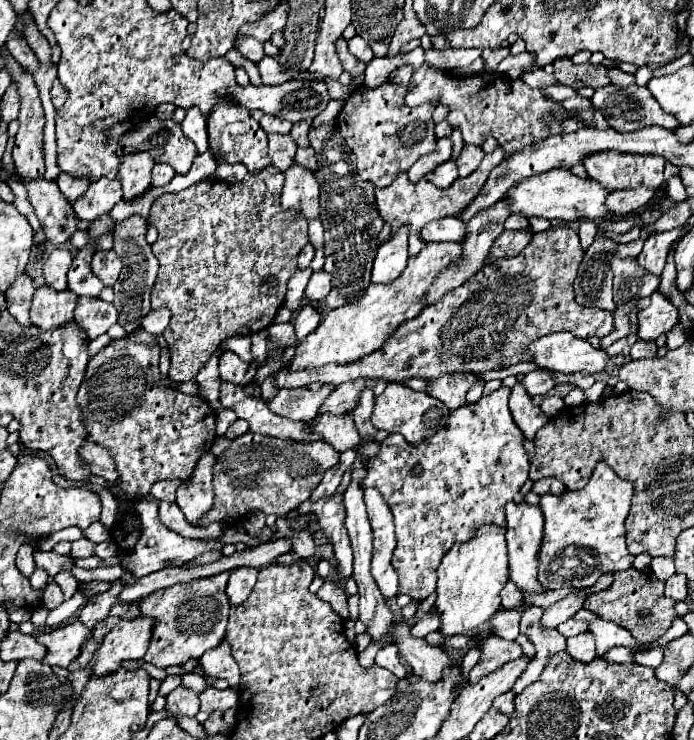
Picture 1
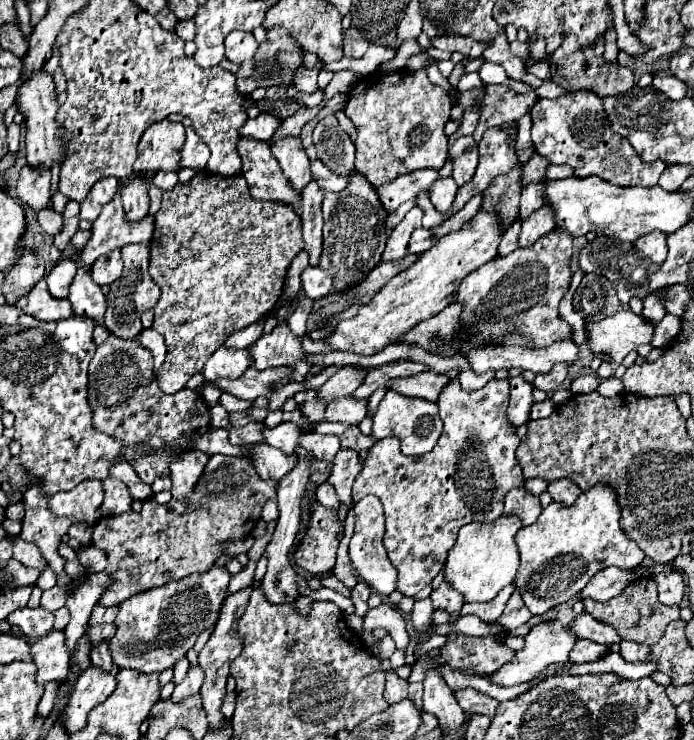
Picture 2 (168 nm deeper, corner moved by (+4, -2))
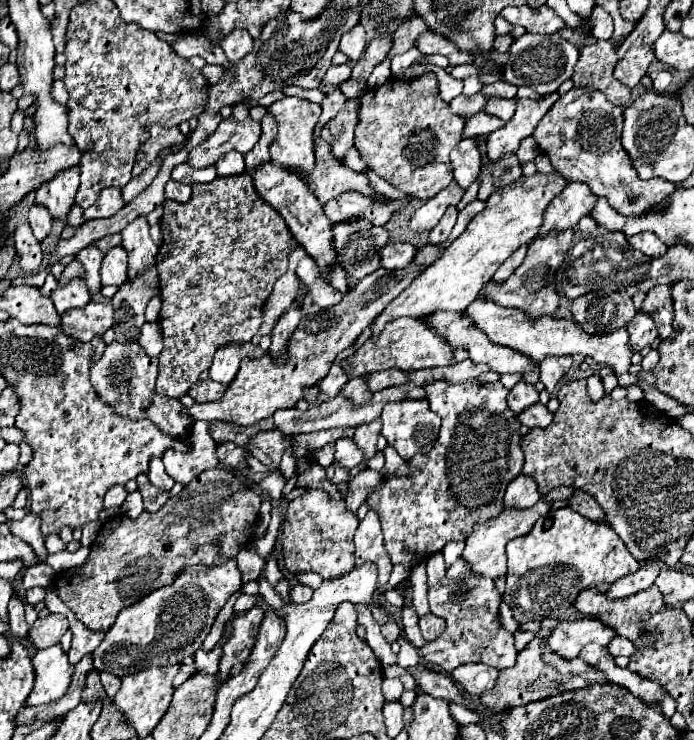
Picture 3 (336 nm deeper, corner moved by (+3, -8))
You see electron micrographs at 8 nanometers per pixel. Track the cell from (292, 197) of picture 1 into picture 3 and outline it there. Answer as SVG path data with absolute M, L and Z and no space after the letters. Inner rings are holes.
M283 96L275 104L267 108L267 112L277 122L277 136L271 142L271 158L275 164L285 168L297 168L299 172L311 172L315 168L315 156L313 156L313 130L317 126L317 120L321 116L321 106L313 104L309 100L301 98L289 98Z

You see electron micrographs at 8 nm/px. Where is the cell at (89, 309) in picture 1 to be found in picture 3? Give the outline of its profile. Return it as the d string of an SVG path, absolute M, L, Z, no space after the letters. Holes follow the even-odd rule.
M87 246L83 248L79 254L77 254L77 260L85 266L87 270L87 276L85 276L85 282L89 284L89 290L91 294L99 292L101 290L101 282L99 282L99 268L101 268L101 260L105 258L105 254L97 248L97 246Z

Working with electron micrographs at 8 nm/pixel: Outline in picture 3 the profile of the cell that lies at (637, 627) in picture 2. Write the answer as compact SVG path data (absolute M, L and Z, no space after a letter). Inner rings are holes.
M657 586L641 590L641 592L637 592L633 596L627 596L627 598L619 598L619 600L609 598L605 592L601 592L601 588L587 588L585 592L581 592L577 596L573 606L583 616L599 618L603 624L613 624L613 628L617 628L619 636L633 640L639 648L641 648L641 644L645 644L645 640L653 642L653 636L641 634L641 624L645 624L643 620L649 620L649 616L653 616L653 612L663 612L665 610L665 602L663 602L663 596L661 596ZM595 590L599 590L599 592L595 592Z

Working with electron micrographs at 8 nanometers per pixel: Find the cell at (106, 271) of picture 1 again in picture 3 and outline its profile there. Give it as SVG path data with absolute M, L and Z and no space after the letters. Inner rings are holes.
M115 246L105 254L101 264L101 284L121 286L127 282L127 252L123 246Z

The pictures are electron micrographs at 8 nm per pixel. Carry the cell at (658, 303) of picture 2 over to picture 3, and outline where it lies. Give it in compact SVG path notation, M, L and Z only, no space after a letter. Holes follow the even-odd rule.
M637 312L637 316L627 324L627 332L633 352L641 352L645 346L651 346L651 342L657 338L655 322L641 312Z

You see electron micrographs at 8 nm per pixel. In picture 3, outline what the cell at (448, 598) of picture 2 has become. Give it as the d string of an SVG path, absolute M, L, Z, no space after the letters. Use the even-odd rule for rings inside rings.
M459 558L447 568L443 580L429 588L431 614L443 618L447 622L447 628L439 638L427 642L419 650L421 660L445 672L451 672L453 668L467 662L483 662L497 670L513 666L517 650L513 646L513 634L501 626L499 606L501 594L497 592L493 580L475 574L469 568L469 564L465 564L465 560Z

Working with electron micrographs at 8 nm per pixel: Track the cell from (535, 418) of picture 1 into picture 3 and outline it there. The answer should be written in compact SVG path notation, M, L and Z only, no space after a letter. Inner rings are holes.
M519 382L517 386L513 386L509 390L509 396L507 396L507 402L509 402L509 408L519 414L521 410L525 410L527 406L533 406L535 402L539 402L539 392L535 390L533 384L527 384L527 382Z

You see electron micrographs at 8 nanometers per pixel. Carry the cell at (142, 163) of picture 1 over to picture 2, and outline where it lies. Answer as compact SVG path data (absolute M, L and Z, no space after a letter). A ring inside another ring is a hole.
M140 172L130 182L124 182L124 186L120 190L120 196L122 196L124 210L128 214L128 220L144 218L148 214L148 206L150 206L146 174Z

